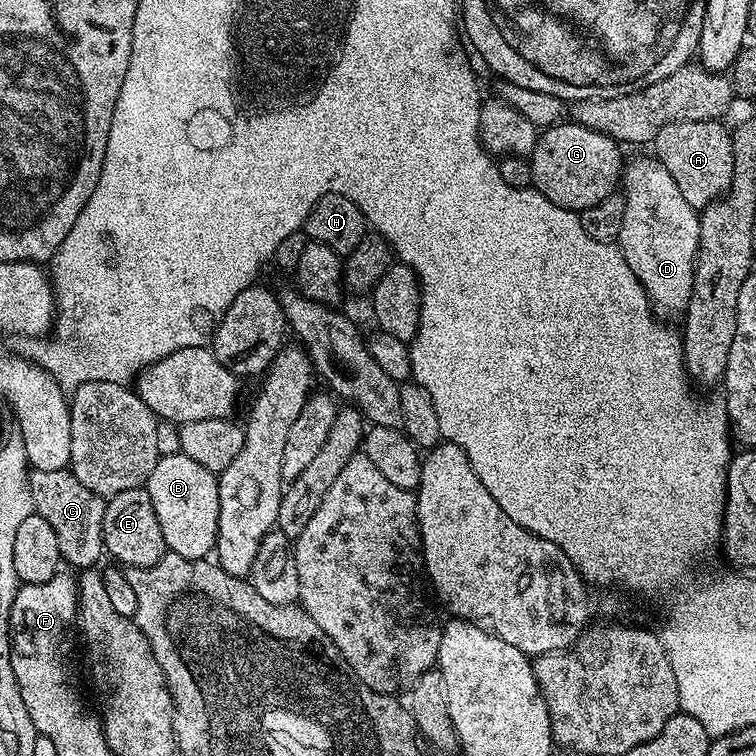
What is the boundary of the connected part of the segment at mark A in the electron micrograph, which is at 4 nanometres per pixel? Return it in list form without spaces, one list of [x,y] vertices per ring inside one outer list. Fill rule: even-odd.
[[[679,120],[667,126],[662,126],[653,140],[652,146],[656,158],[662,162],[666,170],[674,177],[674,182],[678,183],[678,190],[682,193],[682,198],[698,210],[704,209],[708,204],[725,195],[733,178],[733,140],[730,128],[726,128],[723,121],[703,120],[702,122],[686,122]]]

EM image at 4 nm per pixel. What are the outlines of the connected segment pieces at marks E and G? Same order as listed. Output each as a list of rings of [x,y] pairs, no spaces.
[[[145,487],[125,490],[106,500],[104,521],[100,527],[102,548],[113,556],[117,565],[124,568],[149,568],[164,557],[166,547],[162,527],[154,512],[154,505]]]
[[[565,122],[543,129],[537,135],[530,157],[532,184],[554,206],[579,214],[590,206],[598,206],[602,198],[613,195],[622,180],[621,145],[598,130]]]

